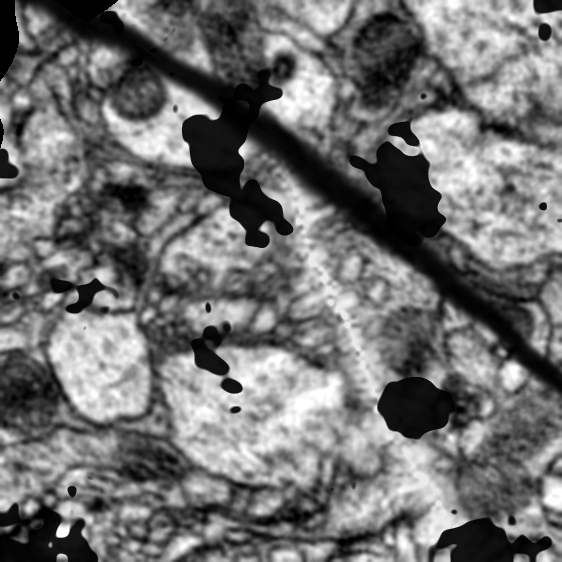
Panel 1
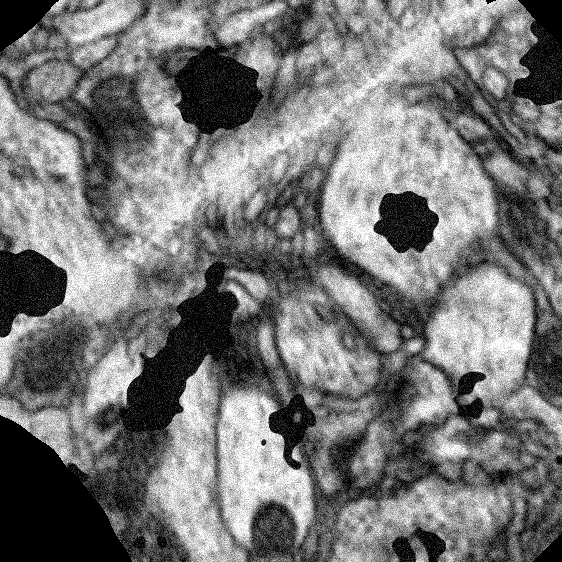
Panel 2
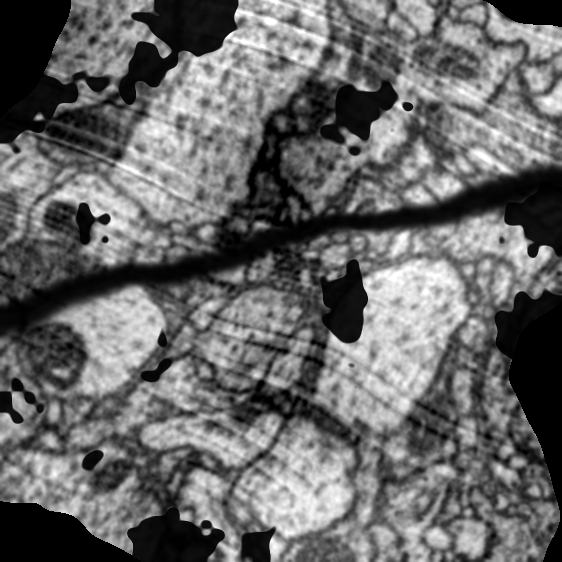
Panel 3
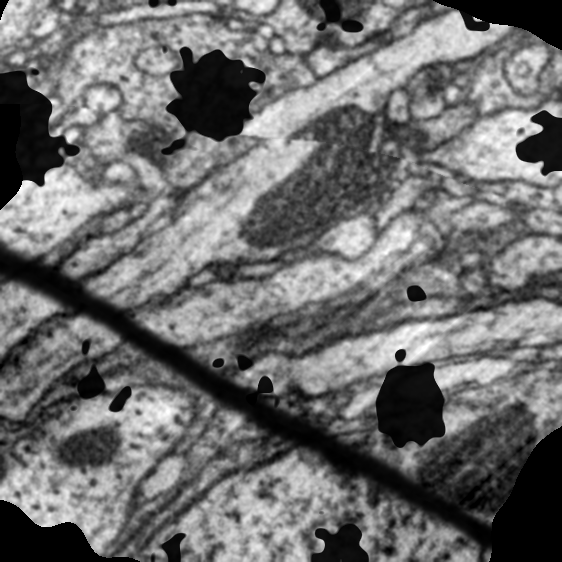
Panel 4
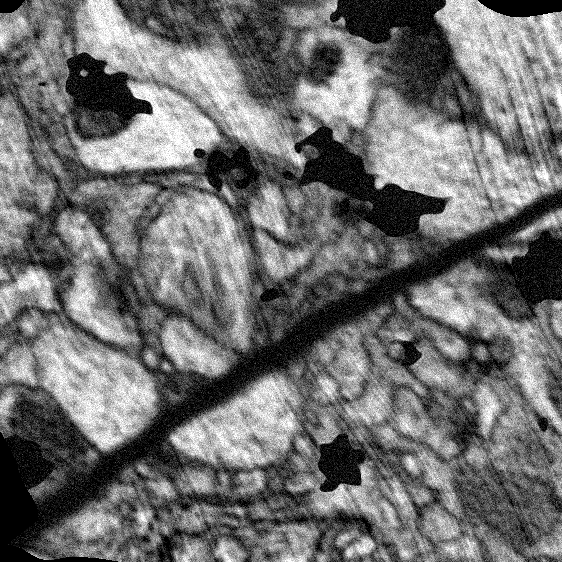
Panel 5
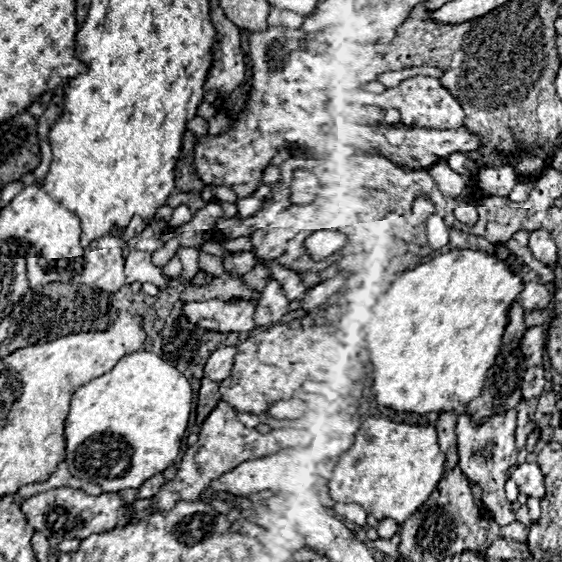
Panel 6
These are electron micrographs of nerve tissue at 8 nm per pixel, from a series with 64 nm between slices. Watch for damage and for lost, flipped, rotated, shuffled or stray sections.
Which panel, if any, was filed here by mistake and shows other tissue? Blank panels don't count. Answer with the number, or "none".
4

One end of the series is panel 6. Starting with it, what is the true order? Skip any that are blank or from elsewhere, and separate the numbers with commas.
6, 3, 5, 2, 1

